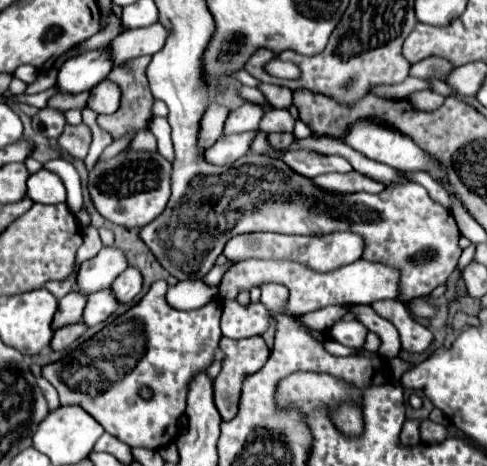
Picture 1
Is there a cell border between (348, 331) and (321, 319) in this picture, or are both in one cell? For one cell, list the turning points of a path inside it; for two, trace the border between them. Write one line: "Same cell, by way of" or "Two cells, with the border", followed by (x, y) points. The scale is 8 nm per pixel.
Two cells, with the border (325, 333), (332, 324), (335, 324), (339, 319), (342, 319)

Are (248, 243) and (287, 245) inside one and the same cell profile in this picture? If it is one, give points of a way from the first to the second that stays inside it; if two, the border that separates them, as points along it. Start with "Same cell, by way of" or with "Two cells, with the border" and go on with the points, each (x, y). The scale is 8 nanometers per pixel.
Same cell, by way of (276, 248)

